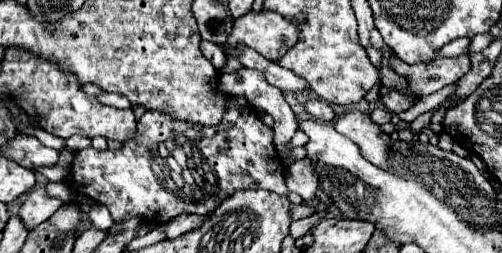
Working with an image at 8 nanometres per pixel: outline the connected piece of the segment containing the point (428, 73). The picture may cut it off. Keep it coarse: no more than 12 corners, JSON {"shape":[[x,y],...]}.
{"shape":[[392,54],[390,64],[426,96],[460,80],[470,54],[414,66]]}

